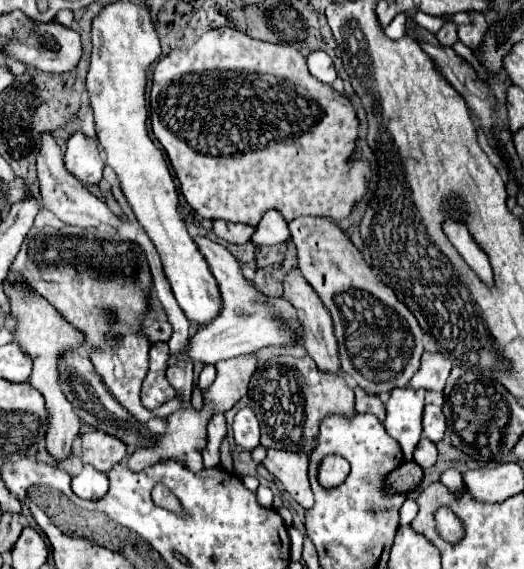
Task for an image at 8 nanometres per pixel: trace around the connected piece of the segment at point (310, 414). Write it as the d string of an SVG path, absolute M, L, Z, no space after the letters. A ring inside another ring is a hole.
M309 356L273 358L259 374L253 376L249 388L253 390L249 392L249 408L253 408L255 416L259 418L261 446L267 450L275 448L289 452L305 452L307 456L311 456L317 448L319 426L325 416L355 416L353 390L349 388L345 378L321 372Z

